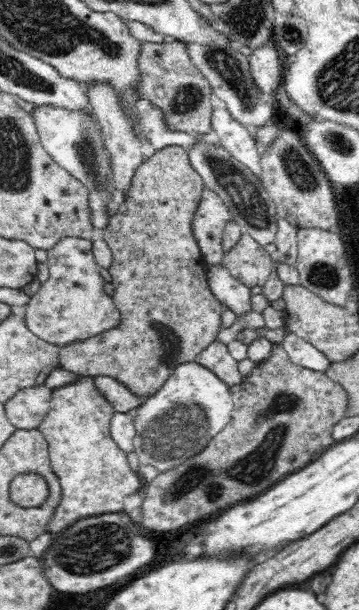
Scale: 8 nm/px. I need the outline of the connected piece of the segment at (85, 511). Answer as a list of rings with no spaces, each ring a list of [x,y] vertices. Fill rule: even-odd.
[[[77,375],[75,382],[52,389],[51,408],[43,423],[38,426],[39,432],[42,432],[47,441],[51,468],[59,477],[62,490],[60,503],[55,508],[47,526],[47,532],[51,534],[56,535],[64,531],[79,519],[102,515],[103,513],[120,513],[125,497],[144,488],[139,482],[139,475],[131,469],[127,462],[126,452],[121,450],[112,438],[110,426],[116,410],[97,390],[94,378],[95,376]]]

